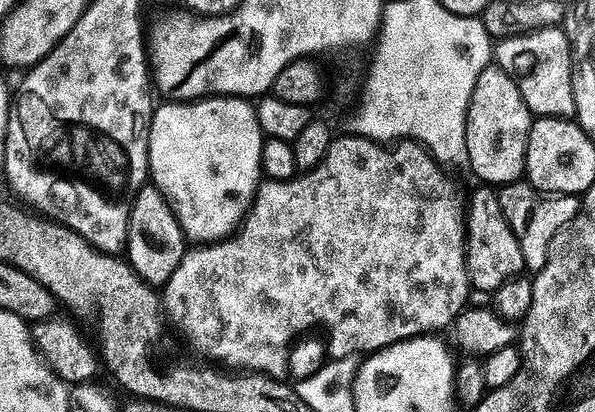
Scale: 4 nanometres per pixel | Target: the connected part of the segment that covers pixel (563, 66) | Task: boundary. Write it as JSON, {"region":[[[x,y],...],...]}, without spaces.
{"region":[[[551,27],[522,37],[499,40],[494,47],[494,63],[507,72],[516,67],[516,84],[520,86],[522,97],[533,116],[575,120],[572,46],[563,29]]]}

